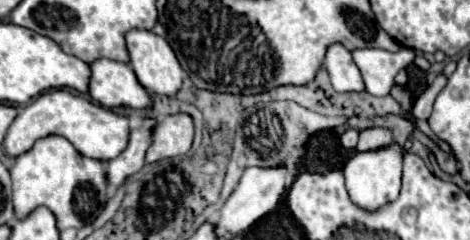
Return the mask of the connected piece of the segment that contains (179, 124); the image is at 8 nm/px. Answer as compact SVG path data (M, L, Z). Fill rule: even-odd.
M169 114L159 120L153 132L153 142L147 150L147 162L181 156L189 152L193 142L193 120L189 114Z

